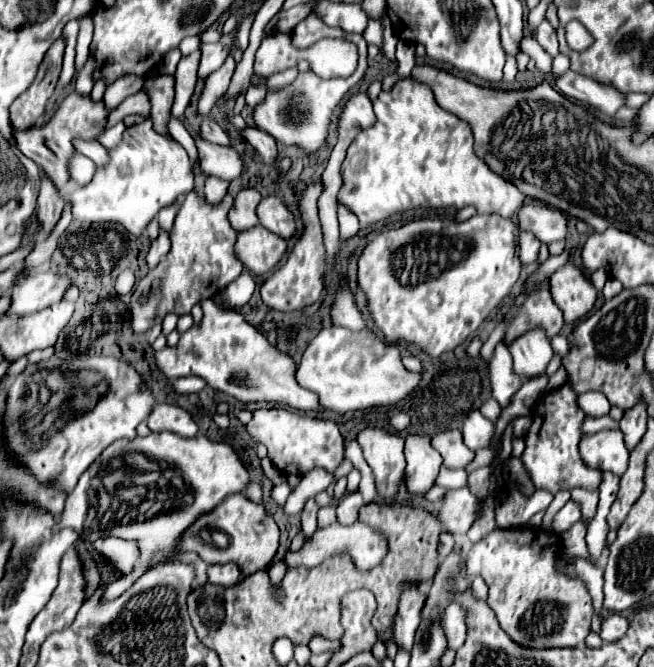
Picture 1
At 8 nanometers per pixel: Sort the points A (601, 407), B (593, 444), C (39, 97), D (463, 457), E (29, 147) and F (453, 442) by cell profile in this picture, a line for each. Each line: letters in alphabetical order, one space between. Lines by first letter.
A
B
C
D F
E

